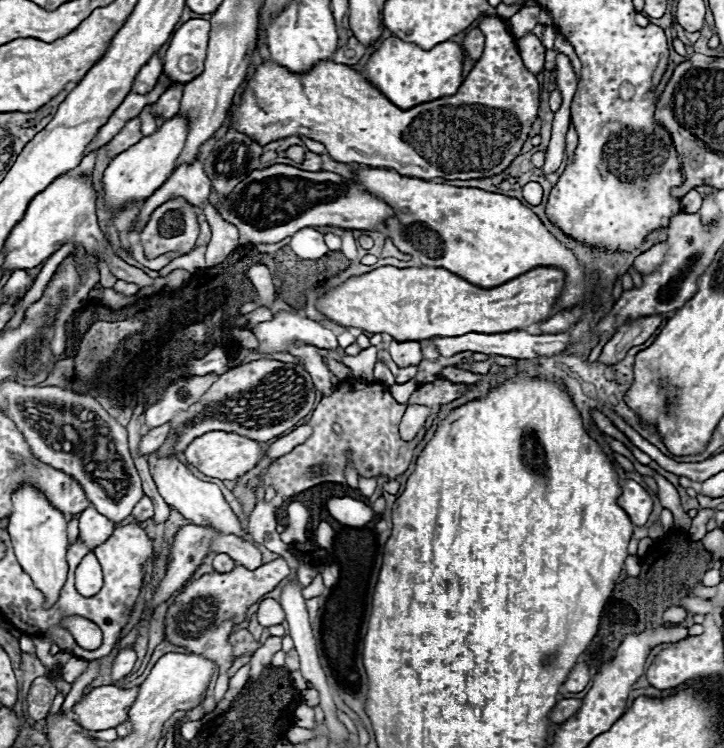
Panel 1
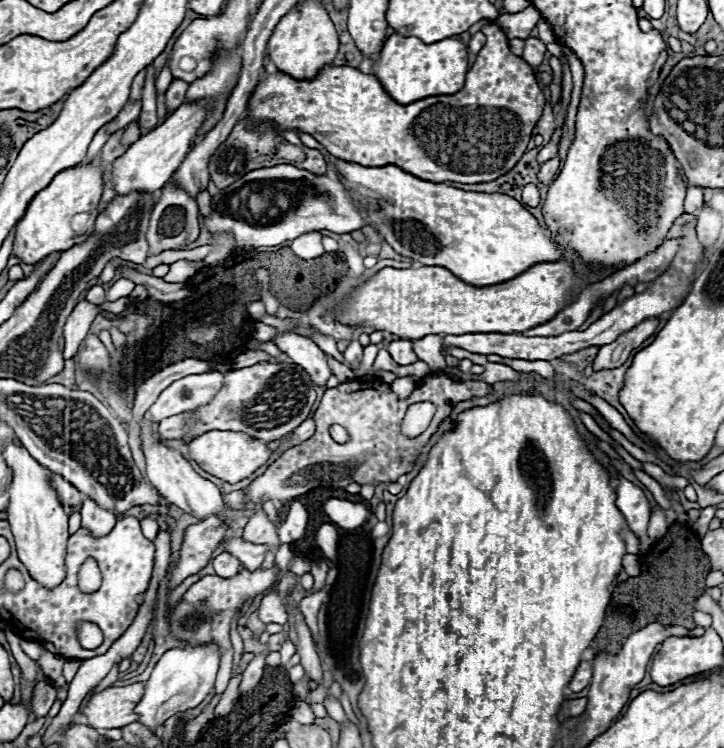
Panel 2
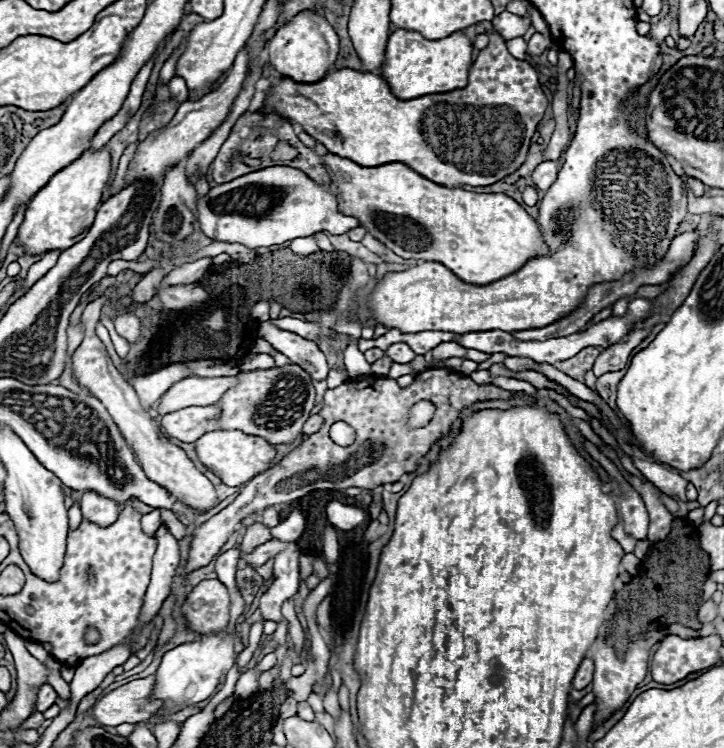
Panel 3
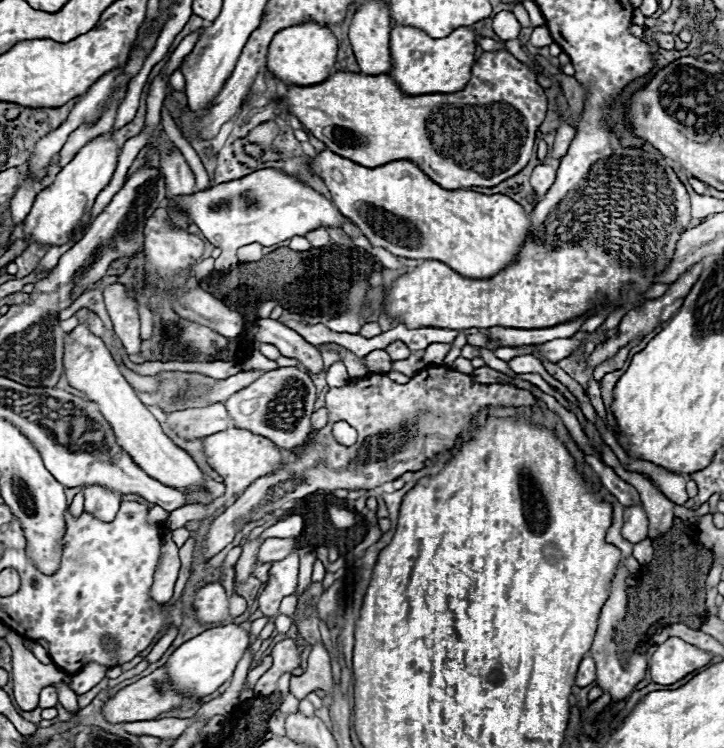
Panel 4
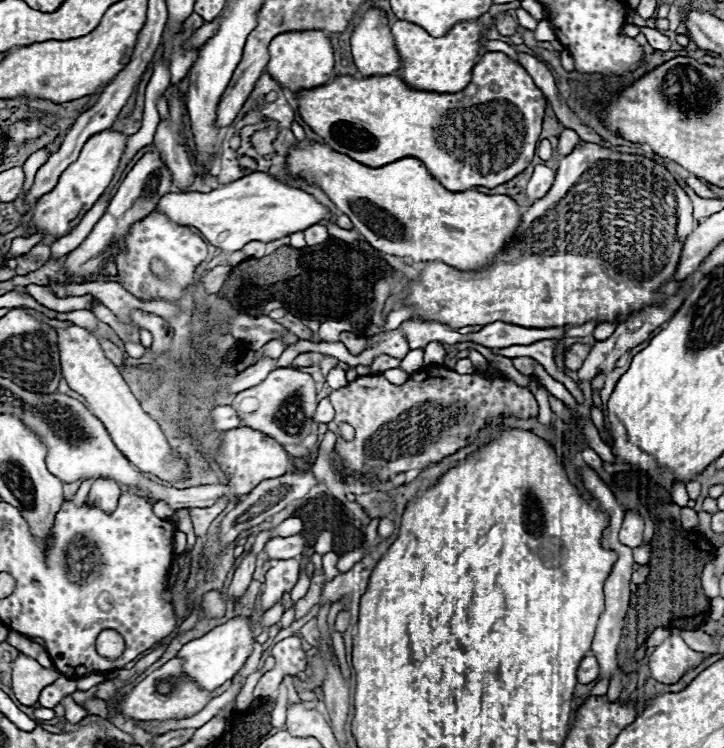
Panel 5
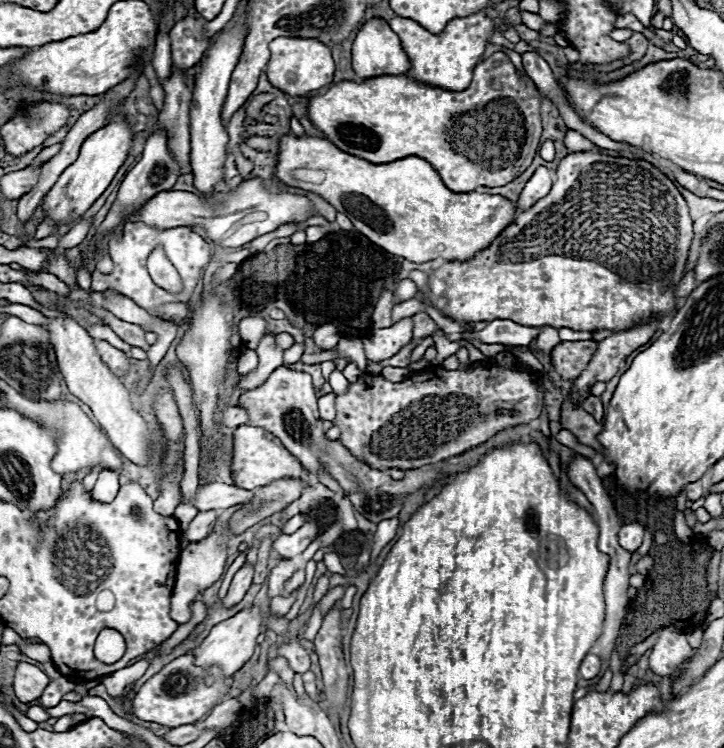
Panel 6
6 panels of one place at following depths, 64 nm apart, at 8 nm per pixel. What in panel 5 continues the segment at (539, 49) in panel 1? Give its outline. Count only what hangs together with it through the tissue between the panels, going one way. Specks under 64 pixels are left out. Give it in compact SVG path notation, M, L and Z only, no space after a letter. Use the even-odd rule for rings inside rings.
M548 20L538 22L538 28L534 30L534 38L536 38L536 42L552 42L552 40L556 40L556 36L554 36Z

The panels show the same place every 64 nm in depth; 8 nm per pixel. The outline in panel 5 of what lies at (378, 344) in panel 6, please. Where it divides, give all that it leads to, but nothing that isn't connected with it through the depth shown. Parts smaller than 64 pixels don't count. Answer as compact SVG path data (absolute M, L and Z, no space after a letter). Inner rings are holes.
M390 330L390 332L380 332L376 336L370 338L372 346L368 350L364 350L360 356L356 356L356 364L366 364L366 360L372 360L378 354L388 354L392 358L404 358L408 354L408 342L406 338L398 332L398 330Z

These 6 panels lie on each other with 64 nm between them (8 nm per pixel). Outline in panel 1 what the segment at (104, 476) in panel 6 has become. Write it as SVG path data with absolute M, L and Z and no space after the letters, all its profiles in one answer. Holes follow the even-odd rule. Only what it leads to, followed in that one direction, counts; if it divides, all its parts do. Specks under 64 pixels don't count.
M92 506L80 514L80 540L88 548L96 548L104 540L108 540L112 530L114 524L106 516L100 516Z

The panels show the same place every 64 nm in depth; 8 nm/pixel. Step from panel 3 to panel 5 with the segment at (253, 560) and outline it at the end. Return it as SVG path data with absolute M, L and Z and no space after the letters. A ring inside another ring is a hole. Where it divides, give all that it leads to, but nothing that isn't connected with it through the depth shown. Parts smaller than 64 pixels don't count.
M294 534L288 538L272 538L264 546L264 554L268 560L288 560L294 556L300 556L306 542L302 534Z

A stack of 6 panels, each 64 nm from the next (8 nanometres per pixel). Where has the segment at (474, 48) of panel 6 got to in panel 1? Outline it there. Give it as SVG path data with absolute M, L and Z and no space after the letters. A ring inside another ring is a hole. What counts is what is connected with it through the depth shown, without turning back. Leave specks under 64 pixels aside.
M390 36L370 54L364 66L364 78L400 110L410 110L418 104L452 96L462 84L462 62L464 50L450 40L436 44L432 50L422 50L416 44L408 44L396 36Z

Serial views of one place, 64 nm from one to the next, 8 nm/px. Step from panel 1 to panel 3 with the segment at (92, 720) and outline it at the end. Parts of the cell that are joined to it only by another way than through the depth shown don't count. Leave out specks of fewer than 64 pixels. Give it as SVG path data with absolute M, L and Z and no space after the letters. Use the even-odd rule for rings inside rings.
M154 676L134 680L124 684L106 696L98 698L92 706L92 718L100 726L120 726L120 724L136 724L146 722L156 708L160 708L160 700L150 702L148 696L152 692Z

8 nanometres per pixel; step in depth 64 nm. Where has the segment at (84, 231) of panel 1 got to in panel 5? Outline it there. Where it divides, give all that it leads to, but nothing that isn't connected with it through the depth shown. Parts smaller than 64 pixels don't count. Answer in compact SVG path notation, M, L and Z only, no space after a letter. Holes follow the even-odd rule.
M104 130L96 136L92 136L76 162L72 162L62 174L58 184L54 186L52 192L44 194L38 198L38 202L32 208L32 220L30 226L36 232L42 232L44 236L52 236L54 240L66 236L72 230L72 222L84 214L86 210L90 210L90 206L100 198L100 194L108 188L108 184L112 182L112 176L120 164L120 156L124 152L124 144L126 144L126 136L114 132L114 130Z

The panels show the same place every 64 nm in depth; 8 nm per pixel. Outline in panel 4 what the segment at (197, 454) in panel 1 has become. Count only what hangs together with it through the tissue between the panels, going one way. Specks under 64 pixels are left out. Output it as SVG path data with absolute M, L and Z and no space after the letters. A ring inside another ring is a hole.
M228 428L228 430L216 432L212 436L206 436L202 442L204 442L206 462L224 478L224 484L228 488L228 492L226 492L228 498L244 492L244 488L248 488L248 484L252 484L252 480L272 474L282 468L282 456L280 456L276 444L272 444L270 440L264 440L264 436L256 436L256 434L244 432L240 428Z

